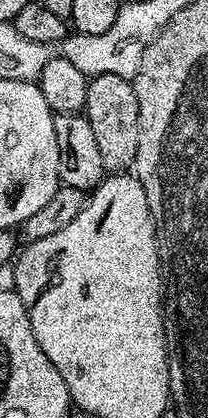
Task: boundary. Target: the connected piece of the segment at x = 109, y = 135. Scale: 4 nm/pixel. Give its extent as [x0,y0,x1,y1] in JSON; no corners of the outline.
[83,75,138,174]

